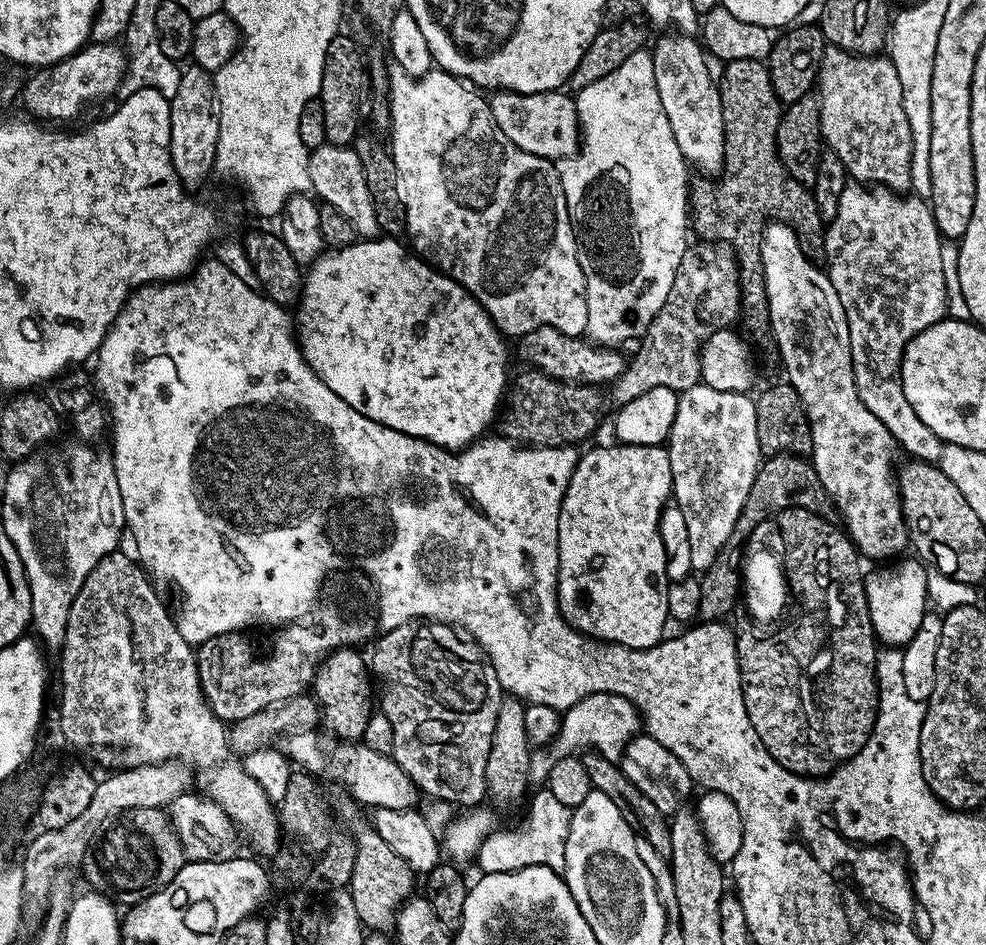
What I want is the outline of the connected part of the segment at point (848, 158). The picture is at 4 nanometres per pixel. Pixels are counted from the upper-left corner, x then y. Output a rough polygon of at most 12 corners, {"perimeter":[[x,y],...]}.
{"perimeter":[[825,47],[823,143],[861,184],[911,189],[902,82]]}

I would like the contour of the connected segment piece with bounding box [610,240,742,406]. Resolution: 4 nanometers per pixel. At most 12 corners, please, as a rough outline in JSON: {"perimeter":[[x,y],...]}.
{"perimeter":[[689,243],[610,385],[619,406],[701,383],[700,347],[742,313],[738,253]]}

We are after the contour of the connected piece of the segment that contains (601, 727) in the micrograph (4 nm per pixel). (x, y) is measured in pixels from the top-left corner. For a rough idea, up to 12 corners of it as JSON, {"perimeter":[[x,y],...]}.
{"perimeter":[[595,692],[563,711],[559,732],[533,749],[529,779],[562,758],[617,761],[642,730],[621,695]]}

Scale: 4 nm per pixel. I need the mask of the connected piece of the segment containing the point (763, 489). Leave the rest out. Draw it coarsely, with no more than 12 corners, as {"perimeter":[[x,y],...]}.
{"perimeter":[[811,459],[761,463],[727,547],[771,514],[819,509],[828,495]]}

